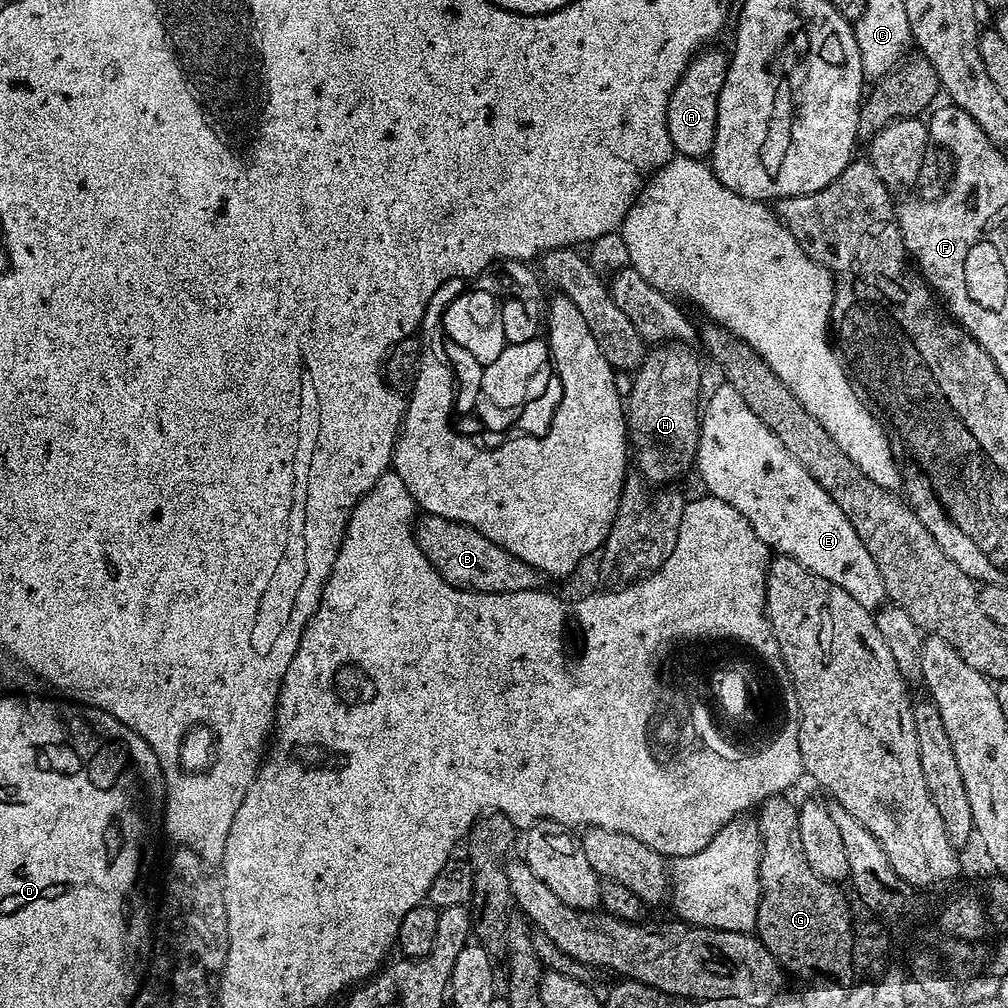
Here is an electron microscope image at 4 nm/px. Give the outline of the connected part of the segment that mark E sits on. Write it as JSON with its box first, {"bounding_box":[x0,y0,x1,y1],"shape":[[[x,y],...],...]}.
{"bounding_box":[694,382,885,610],"shape":[[[720,382],[713,390],[712,397],[709,400],[707,397],[703,405],[700,445],[694,468],[697,473],[700,471],[700,480],[708,487],[705,488],[707,495],[717,496],[722,502],[734,506],[734,510],[738,510],[738,514],[750,522],[754,534],[758,534],[758,538],[762,538],[769,549],[781,556],[794,558],[804,568],[826,578],[834,586],[842,586],[842,590],[846,590],[846,594],[853,596],[864,608],[876,610],[885,603],[882,574],[878,574],[878,566],[870,550],[866,550],[846,514],[842,514],[828,491],[792,457],[782,442],[778,442],[776,435],[763,424],[758,414],[747,408],[741,394],[727,382]]]}

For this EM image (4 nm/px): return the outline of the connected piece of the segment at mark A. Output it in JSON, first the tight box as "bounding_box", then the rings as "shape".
{"bounding_box":[667,49,729,159],"shape":[[[710,49],[698,52],[689,61],[687,70],[680,76],[667,100],[667,132],[673,151],[692,159],[703,159],[712,151],[717,128],[718,98],[728,72],[729,55]]]}

